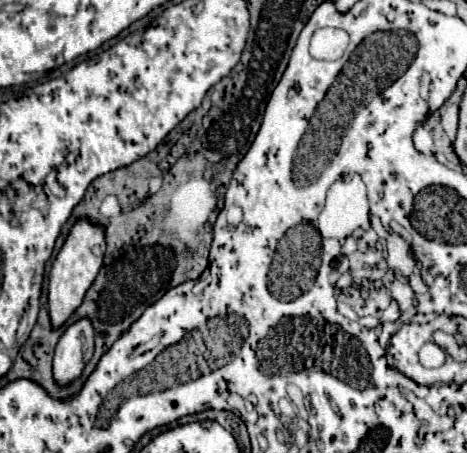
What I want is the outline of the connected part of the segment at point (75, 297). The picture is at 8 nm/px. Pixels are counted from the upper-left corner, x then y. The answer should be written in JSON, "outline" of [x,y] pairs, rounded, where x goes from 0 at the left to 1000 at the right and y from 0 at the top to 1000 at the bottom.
{"outline":[[[188,481],[163,486],[163,494],[150,503],[150,517],[146,517],[137,543],[128,547],[128,556],[111,583],[111,596],[107,596],[103,680],[107,680],[107,706],[111,706],[116,724],[128,724],[167,680],[167,671],[176,671],[184,640],[193,636],[193,627],[201,623],[201,614],[218,587],[223,552],[227,552],[223,503],[214,494],[197,494]]]}

